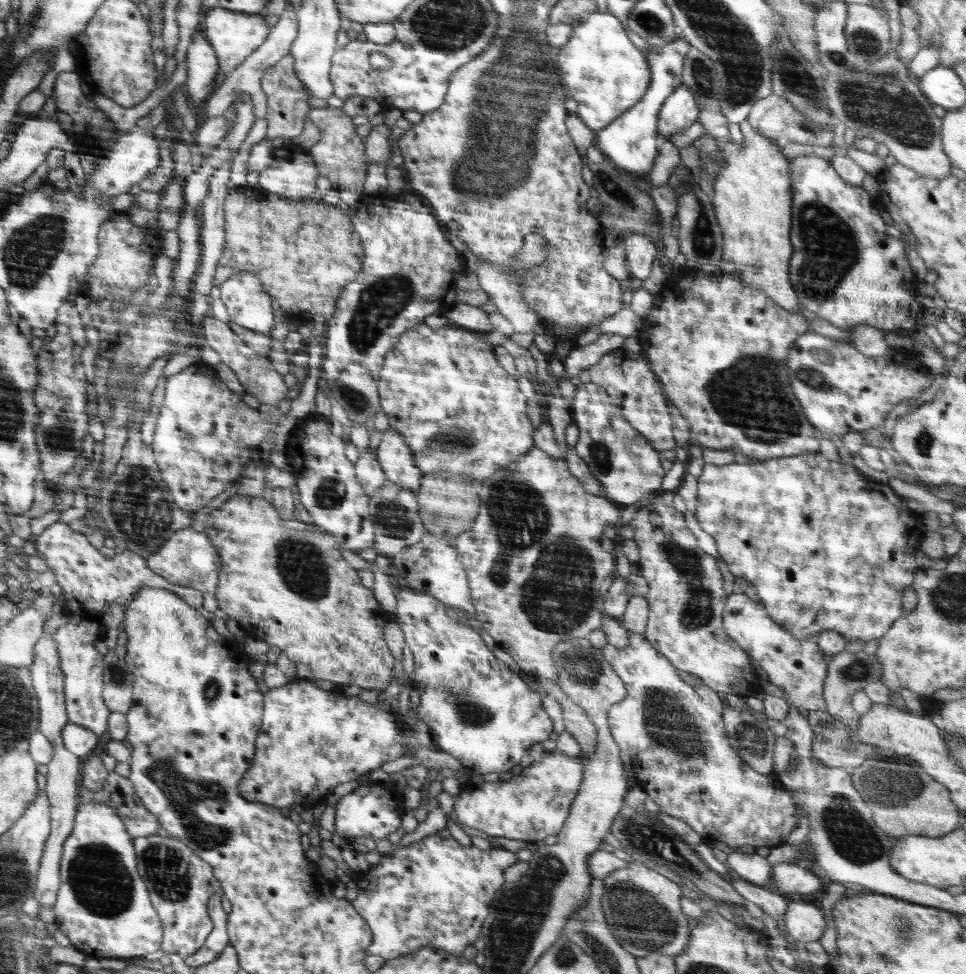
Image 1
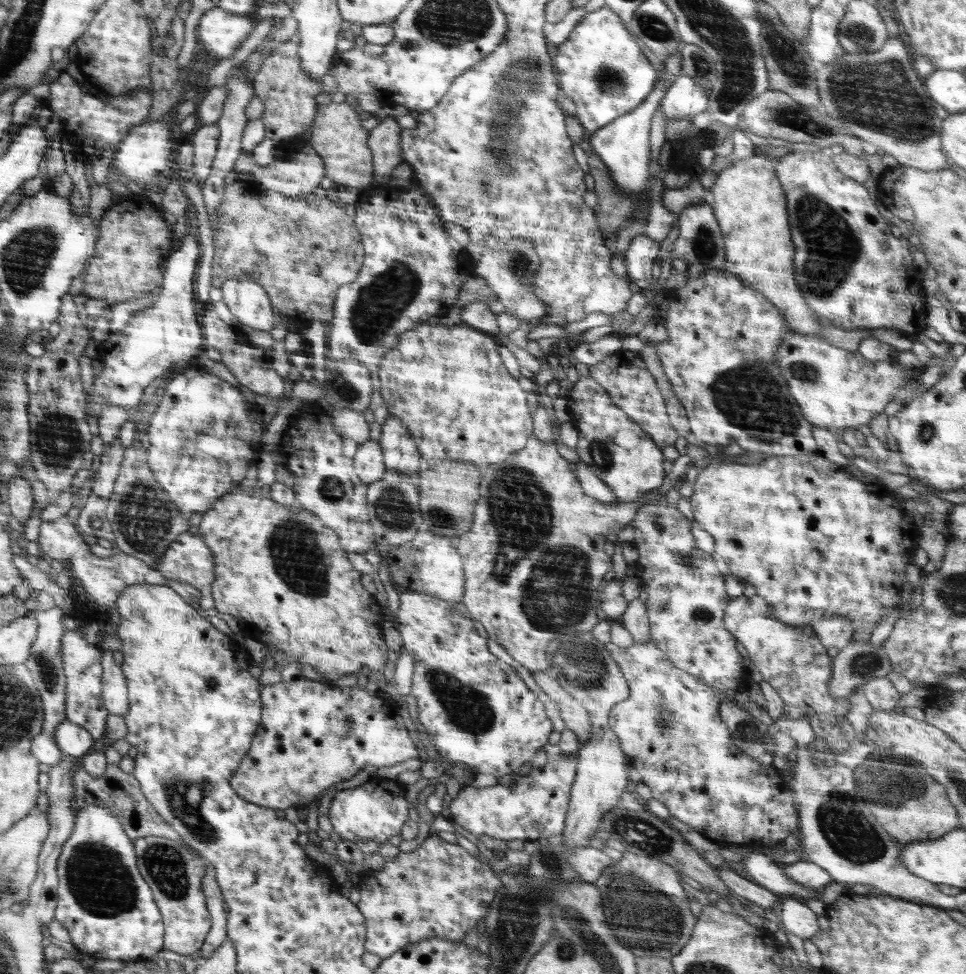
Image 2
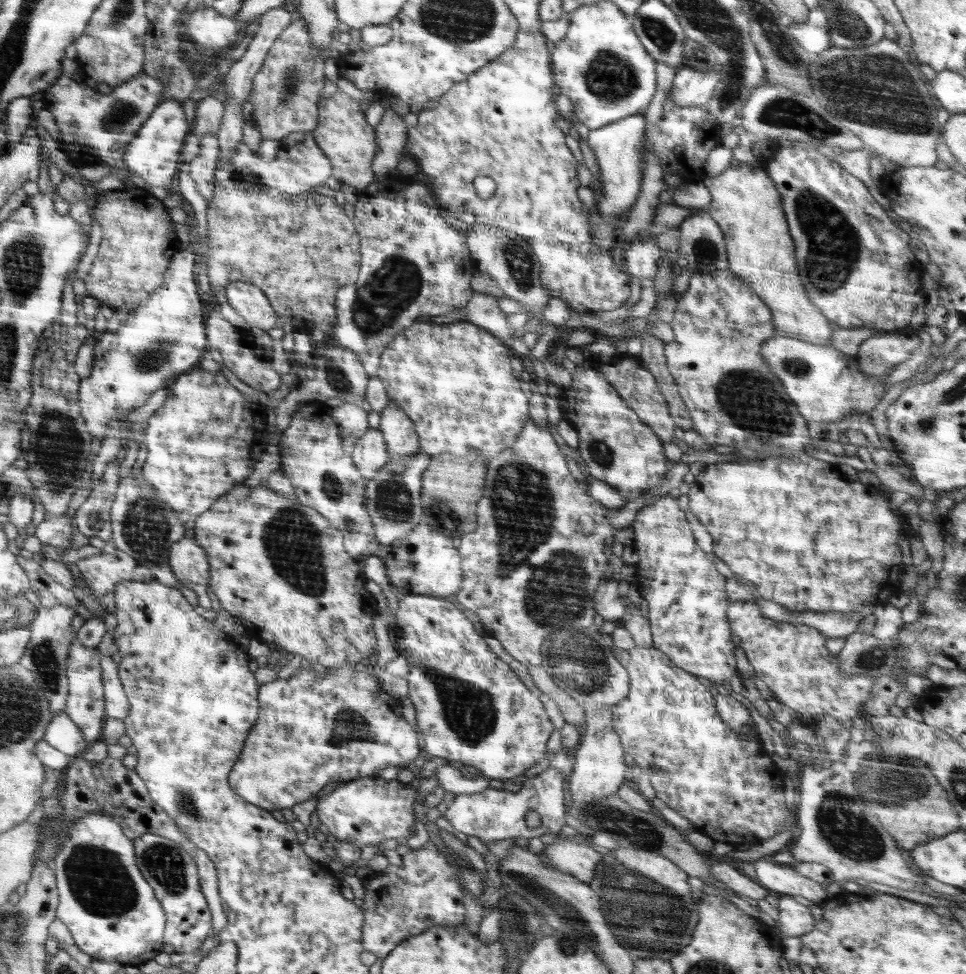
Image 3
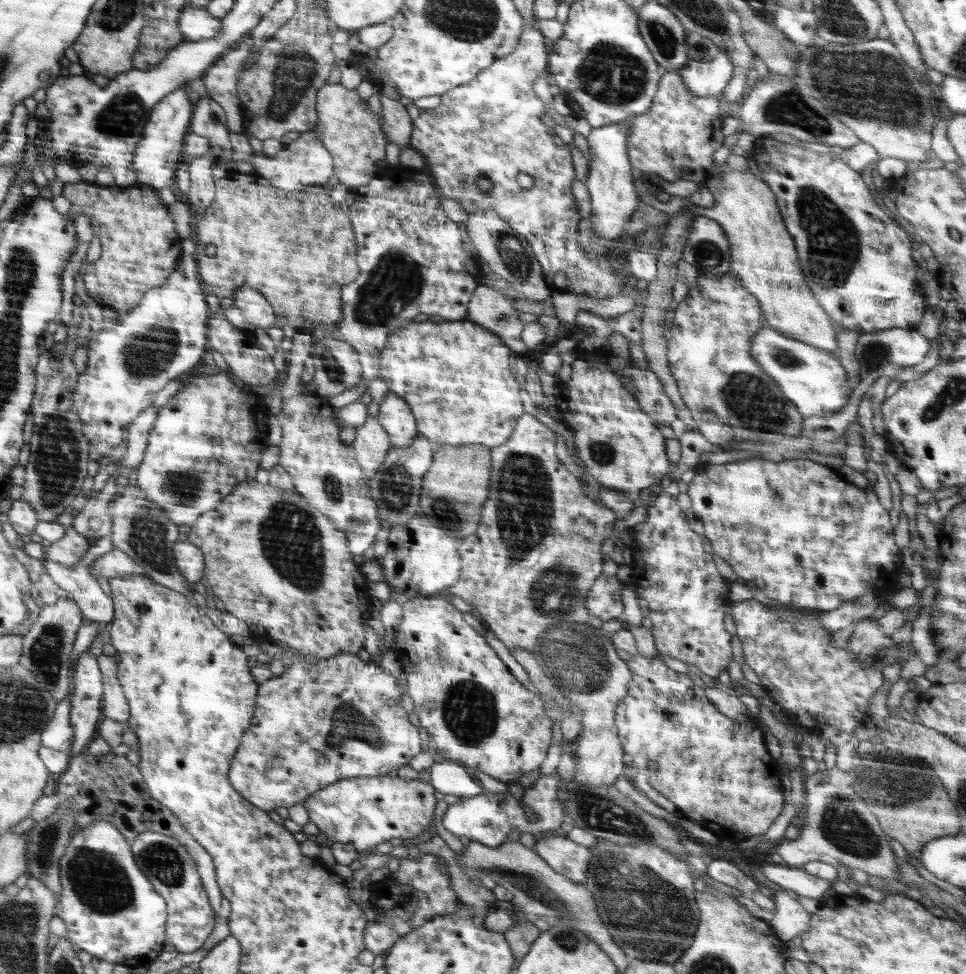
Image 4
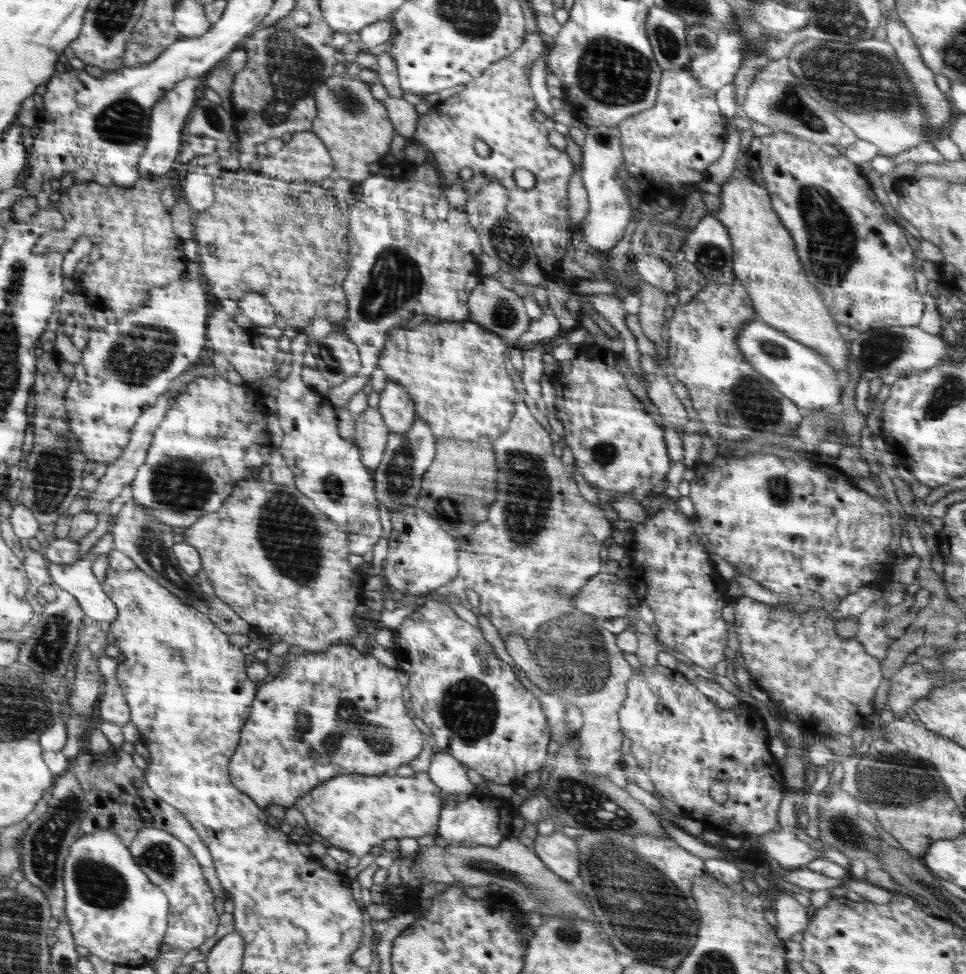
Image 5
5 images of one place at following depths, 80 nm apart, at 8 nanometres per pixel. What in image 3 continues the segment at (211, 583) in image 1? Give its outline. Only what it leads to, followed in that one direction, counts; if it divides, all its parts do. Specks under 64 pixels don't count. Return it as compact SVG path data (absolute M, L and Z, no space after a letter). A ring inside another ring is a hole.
M182 537L174 542L169 552L169 563L174 577L198 595L198 604L211 609L210 597L206 593L210 574L209 557L196 539Z

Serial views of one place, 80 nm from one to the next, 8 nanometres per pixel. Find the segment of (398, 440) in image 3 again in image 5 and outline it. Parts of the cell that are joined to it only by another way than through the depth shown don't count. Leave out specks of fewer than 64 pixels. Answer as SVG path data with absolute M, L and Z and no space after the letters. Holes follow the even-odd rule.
M387 380L386 386L379 393L379 398L378 410L389 433L408 432L416 412L414 402L411 401L406 389L393 380Z

